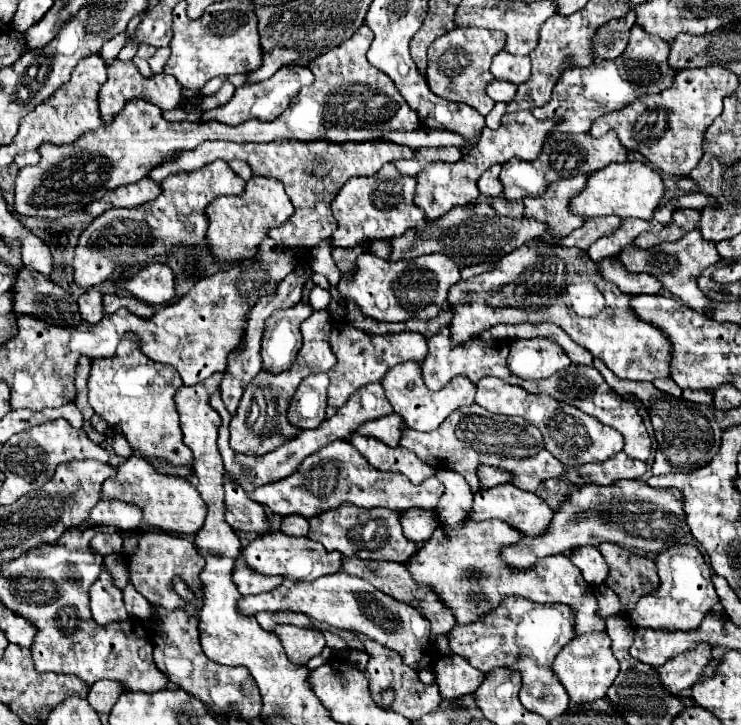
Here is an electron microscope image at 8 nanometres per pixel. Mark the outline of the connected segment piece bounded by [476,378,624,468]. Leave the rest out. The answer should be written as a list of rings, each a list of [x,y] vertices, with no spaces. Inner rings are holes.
[[[482,378],[478,384],[476,402],[494,414],[506,414],[506,416],[520,416],[526,422],[534,424],[542,436],[546,450],[554,454],[558,460],[562,460],[564,468],[578,468],[586,462],[604,462],[614,452],[620,452],[624,446],[624,440],[614,428],[606,428],[604,424],[598,424],[592,416],[586,416],[584,412],[578,412],[578,408],[570,404],[562,404],[560,400],[554,400],[550,396],[534,396],[522,390],[520,386],[506,384],[498,378]]]

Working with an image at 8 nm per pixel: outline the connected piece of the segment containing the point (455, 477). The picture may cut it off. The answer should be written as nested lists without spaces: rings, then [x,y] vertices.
[[[438,470],[436,478],[444,484],[444,494],[438,502],[438,518],[442,524],[458,524],[472,508],[472,490],[464,476],[452,470]]]

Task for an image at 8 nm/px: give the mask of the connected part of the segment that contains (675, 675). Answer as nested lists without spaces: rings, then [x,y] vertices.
[[[696,644],[696,648],[692,648],[690,652],[678,654],[674,656],[674,660],[668,660],[664,666],[658,668],[662,684],[672,694],[678,694],[690,688],[702,676],[710,660],[712,660],[710,644]]]

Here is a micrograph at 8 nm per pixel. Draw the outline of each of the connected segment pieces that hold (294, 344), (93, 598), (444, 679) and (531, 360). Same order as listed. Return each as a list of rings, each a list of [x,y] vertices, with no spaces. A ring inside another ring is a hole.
[[[298,302],[294,308],[278,310],[266,320],[266,330],[262,336],[262,362],[264,370],[268,372],[282,372],[288,370],[296,354],[302,346],[300,336],[300,324],[312,314],[312,308],[308,302]]]
[[[102,564],[100,578],[90,588],[90,608],[92,608],[92,618],[102,626],[110,624],[114,620],[130,618],[124,608],[122,590],[114,586],[112,576],[104,564]]]
[[[440,636],[436,640],[431,652],[436,684],[444,700],[452,702],[464,694],[472,694],[484,680],[484,672],[472,668],[466,660],[450,650],[446,636]]]
[[[530,338],[530,340],[514,340],[510,344],[508,368],[524,380],[550,378],[554,372],[564,370],[568,366],[570,358],[552,340]]]

